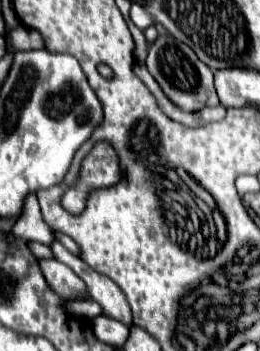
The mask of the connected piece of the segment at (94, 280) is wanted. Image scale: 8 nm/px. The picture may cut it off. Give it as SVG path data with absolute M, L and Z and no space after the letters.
M55 242L51 244L51 250L55 252L55 258L59 262L63 262L65 266L69 266L87 286L89 296L99 302L105 310L107 316L113 316L115 320L121 320L123 324L131 326L131 312L129 312L129 304L123 298L123 292L119 292L119 288L103 274L95 272L89 264L85 264L81 258L73 256L63 244Z

